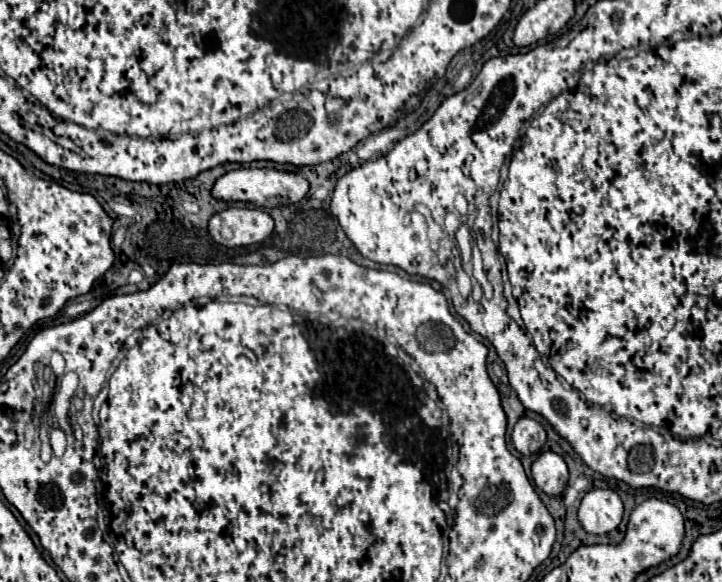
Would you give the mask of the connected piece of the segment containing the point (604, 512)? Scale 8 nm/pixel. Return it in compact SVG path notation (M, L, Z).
M590 490L578 508L578 522L588 534L608 534L622 520L622 500L614 490Z

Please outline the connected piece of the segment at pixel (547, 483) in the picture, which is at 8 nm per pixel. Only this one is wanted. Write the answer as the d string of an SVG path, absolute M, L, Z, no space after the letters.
M544 452L532 464L532 482L548 496L558 496L568 482L568 466L562 456Z

